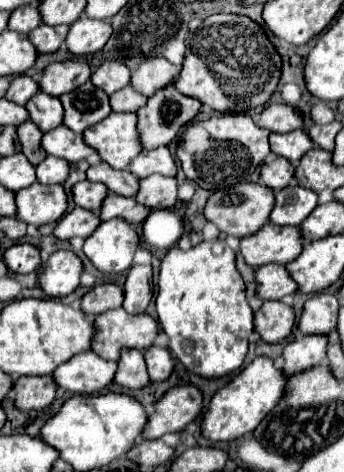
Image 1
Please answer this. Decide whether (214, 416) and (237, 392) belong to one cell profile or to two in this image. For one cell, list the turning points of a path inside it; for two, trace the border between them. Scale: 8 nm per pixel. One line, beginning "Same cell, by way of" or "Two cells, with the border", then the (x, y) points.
Same cell, by way of (214, 415), (224, 402)

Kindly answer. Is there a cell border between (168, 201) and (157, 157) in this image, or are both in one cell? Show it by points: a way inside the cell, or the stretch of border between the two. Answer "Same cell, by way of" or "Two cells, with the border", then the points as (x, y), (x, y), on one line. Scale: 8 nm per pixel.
Two cells, with the border (141, 179), (147, 178), (152, 174), (161, 174), (162, 176), (176, 177)

